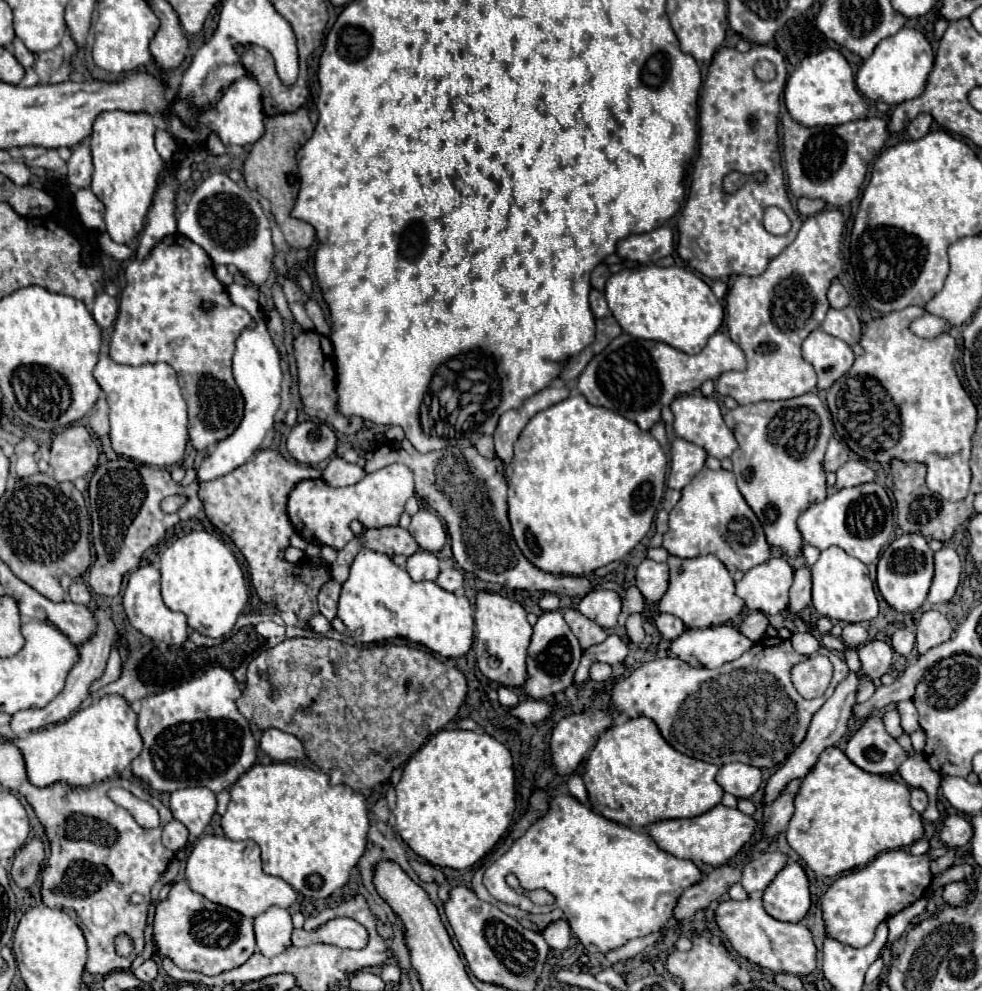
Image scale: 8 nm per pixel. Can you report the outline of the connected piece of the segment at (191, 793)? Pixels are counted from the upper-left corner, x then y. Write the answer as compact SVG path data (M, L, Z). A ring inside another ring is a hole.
M197 786L197 788L183 788L175 790L171 794L169 808L175 816L175 820L183 822L189 830L189 842L199 838L199 834L207 828L211 822L215 810L217 810L217 798L211 790Z

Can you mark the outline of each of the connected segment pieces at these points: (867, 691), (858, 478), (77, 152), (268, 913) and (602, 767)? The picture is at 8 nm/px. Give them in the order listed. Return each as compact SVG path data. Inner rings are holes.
M861 680L859 686L857 686L857 702L869 700L869 698L873 696L873 692L875 692L873 682L871 682L871 680Z
M849 460L845 462L839 470L837 470L837 484L835 488L851 488L851 486L859 486L865 482L873 482L875 472L861 460Z
M79 144L73 148L71 158L67 160L69 168L69 182L77 188L89 188L91 184L91 174L93 174L93 162L91 162L91 148L89 144Z
M271 906L255 918L257 948L265 956L275 956L281 954L285 948L289 948L291 932L293 932L291 914L285 908Z
M639 716L631 718L621 726L611 726L607 732L599 736L581 778L585 782L589 802L595 812L599 812L609 820L625 824L631 830L643 830L645 826L659 820L695 818L717 806L721 802L723 788L715 782L715 776L717 776L715 764L707 764L677 752L671 744L667 744L667 740L661 736L657 724L651 718Z

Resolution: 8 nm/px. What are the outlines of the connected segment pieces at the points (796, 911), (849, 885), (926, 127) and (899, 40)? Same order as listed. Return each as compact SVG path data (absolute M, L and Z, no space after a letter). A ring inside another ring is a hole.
M791 862L767 886L763 894L765 912L783 922L799 922L811 906L809 880L805 870Z
M889 850L879 854L865 868L839 876L821 898L821 910L827 932L853 948L865 948L875 938L879 922L895 916L903 908L919 900L929 888L933 874L929 864L933 860L927 854L913 856L905 850Z
M919 114L909 126L907 126L907 132L913 140L917 138L923 138L929 130L931 130L931 124L933 124L933 118L929 114Z
M901 28L895 36L889 36L877 44L875 52L859 68L855 82L861 94L867 96L869 100L895 106L923 94L927 78L933 70L933 62L935 54L925 34L919 32L917 28ZM859 76L861 76L861 86L859 86Z

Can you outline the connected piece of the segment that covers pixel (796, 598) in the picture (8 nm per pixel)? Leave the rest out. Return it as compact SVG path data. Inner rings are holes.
M807 566L795 568L795 582L791 586L789 610L799 614L811 602L811 570Z

